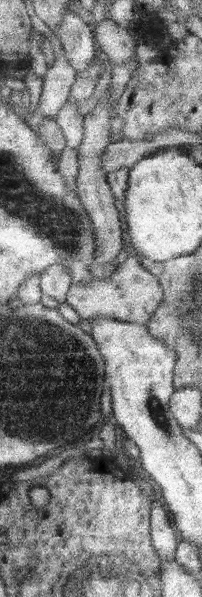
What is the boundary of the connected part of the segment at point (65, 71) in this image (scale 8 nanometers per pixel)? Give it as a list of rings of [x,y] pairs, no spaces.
[[[66,49],[63,50],[64,53],[57,58],[54,66],[46,73],[40,99],[40,109],[50,119],[57,119],[61,109],[68,103],[79,75],[70,64]]]

